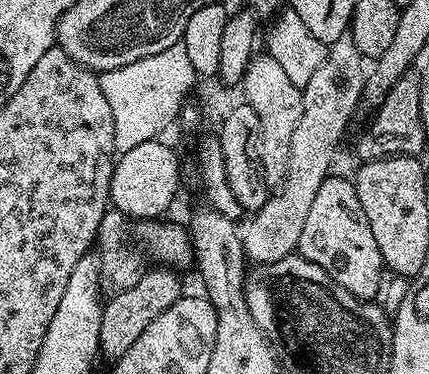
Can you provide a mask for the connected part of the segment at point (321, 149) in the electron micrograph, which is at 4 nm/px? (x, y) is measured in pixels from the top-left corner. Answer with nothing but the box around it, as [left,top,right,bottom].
[241,35,367,267]

